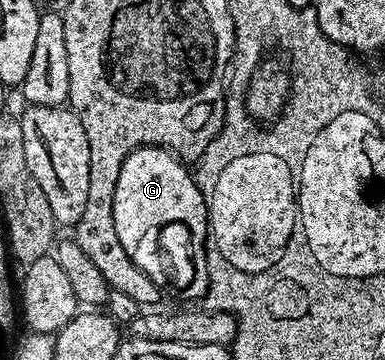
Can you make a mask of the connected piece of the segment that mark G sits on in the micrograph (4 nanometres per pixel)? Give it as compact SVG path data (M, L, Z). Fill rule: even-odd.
M157 145L137 149L120 167L112 215L120 244L134 263L158 282L163 294L171 293L182 303L194 303L197 297L205 298L210 285L206 253L208 197L186 169L169 149ZM170 232L186 237L186 250L179 257L170 257L166 246Z

